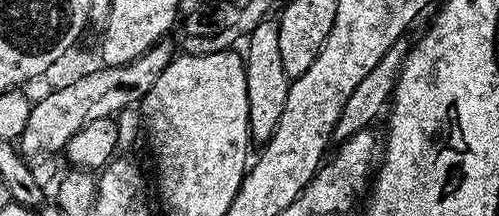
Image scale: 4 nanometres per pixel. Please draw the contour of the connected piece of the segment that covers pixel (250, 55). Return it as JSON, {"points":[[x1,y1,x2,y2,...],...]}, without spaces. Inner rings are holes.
{"points":[[275,18,263,19,246,36,248,52,243,52,246,73,246,97,248,98,248,133,253,144,267,144,268,139,278,129,282,109,286,109,288,84,286,69,282,69,282,52,278,50,279,22]]}

